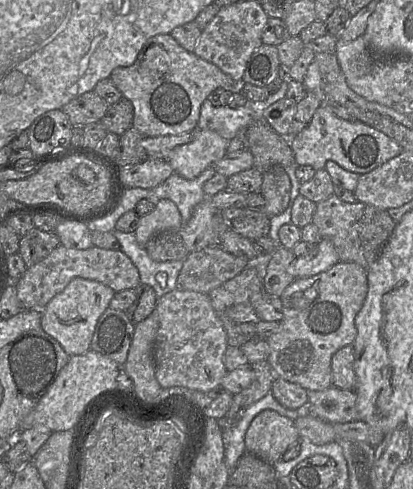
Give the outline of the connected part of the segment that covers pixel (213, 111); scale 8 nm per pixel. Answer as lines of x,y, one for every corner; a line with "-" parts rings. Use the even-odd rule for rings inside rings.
286,74
280,89
259,105
247,104
233,109
229,106
214,106
208,99
205,100
201,106
197,129
215,131
230,142
239,131
246,130
252,122
262,118
260,108
267,108
286,97
288,83
291,80
290,75

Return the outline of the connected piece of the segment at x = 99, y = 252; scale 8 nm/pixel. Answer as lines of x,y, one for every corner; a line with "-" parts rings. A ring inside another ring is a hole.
62,244
54,248
45,258
28,267
18,281
11,283
15,283
18,300
24,309
43,309
76,277
98,281
115,292
137,288
141,284
138,269
121,250
102,249
94,245
87,249
75,249

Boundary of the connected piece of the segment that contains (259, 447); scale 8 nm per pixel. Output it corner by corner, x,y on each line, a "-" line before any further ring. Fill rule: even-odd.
264,410
250,423
245,434
246,452
274,464
287,449
300,441
294,421
273,410

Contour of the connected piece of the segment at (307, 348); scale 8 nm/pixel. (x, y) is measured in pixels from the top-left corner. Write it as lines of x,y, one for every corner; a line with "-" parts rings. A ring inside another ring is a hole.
338,262
330,269
307,278
295,279
283,291
280,299
283,317
278,331
266,340
269,344
268,363
274,379
281,378
296,383
307,391
320,391
332,386
332,356
340,348
355,341
355,317
361,310
368,292
367,270
354,262

